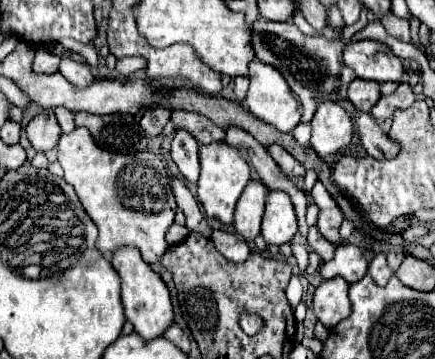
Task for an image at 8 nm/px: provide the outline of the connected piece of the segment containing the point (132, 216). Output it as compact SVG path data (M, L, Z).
M85 127L61 135L57 151L65 171L63 179L73 185L83 209L99 229L99 251L109 257L117 247L131 245L141 251L145 263L157 263L167 249L165 233L175 219L177 207L163 159L149 151L135 155L109 153L95 143Z

